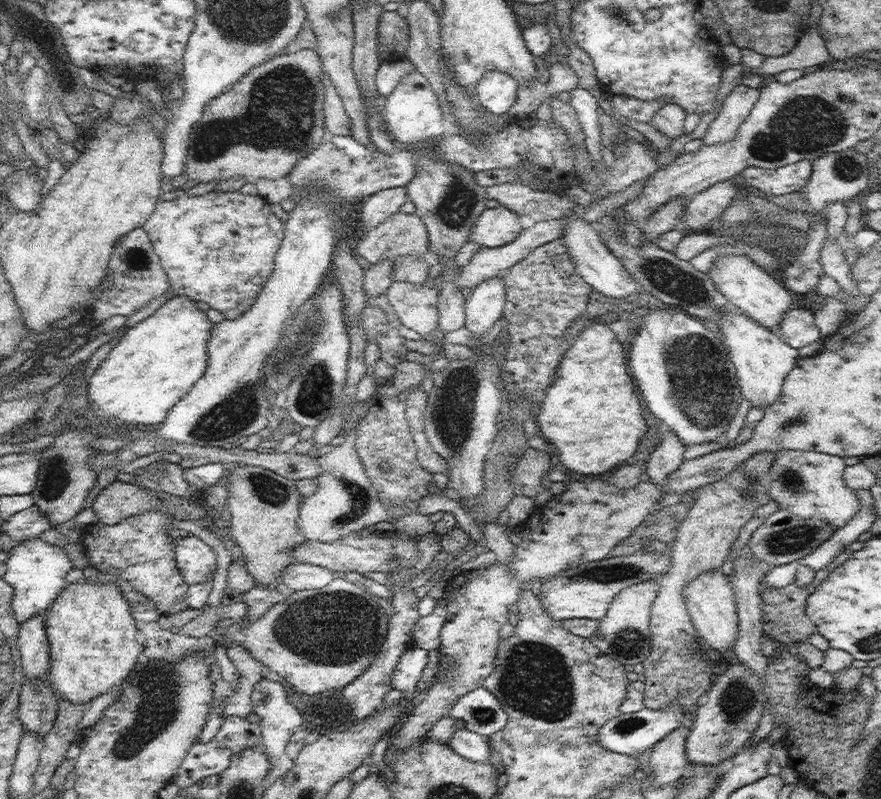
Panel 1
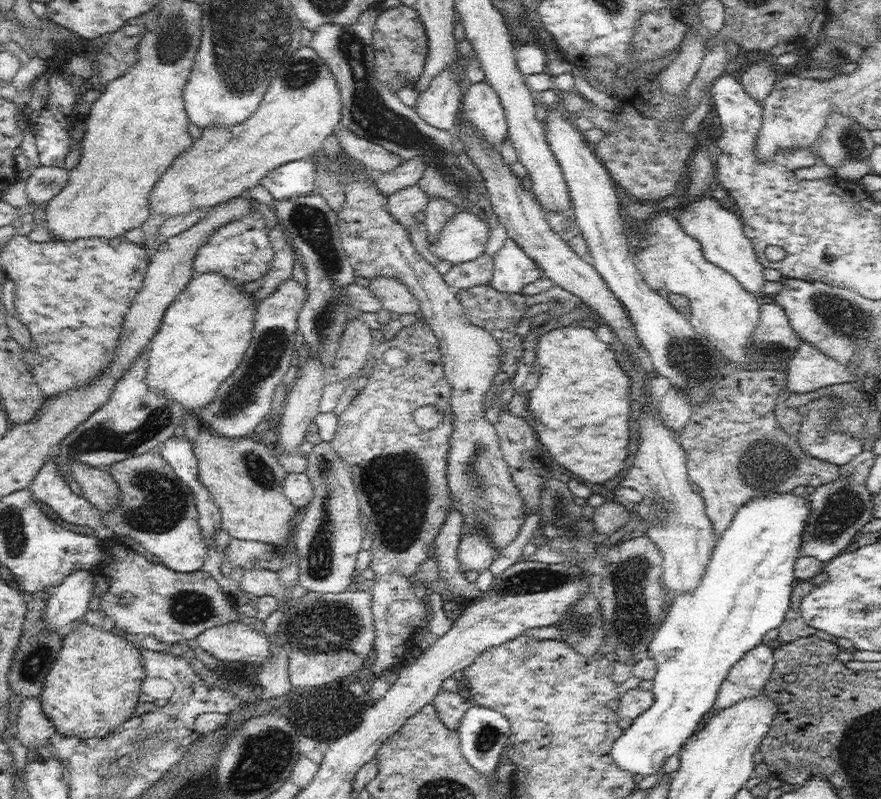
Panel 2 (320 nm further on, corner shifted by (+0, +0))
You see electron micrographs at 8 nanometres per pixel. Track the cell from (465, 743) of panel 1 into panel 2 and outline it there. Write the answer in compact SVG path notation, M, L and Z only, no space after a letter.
M442 688L432 703L441 718L441 722L450 730L458 730L461 718L472 705L472 702L468 701L467 694L450 692Z

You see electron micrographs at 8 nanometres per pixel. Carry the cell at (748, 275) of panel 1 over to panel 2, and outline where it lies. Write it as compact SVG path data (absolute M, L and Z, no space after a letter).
M708 193L703 198L696 198L688 206L682 206L678 219L686 234L700 242L702 254L708 262L732 274L746 292L764 299L762 288L766 284L763 274L765 267L758 262L752 242L744 232L743 220L738 215L724 209L717 199Z

